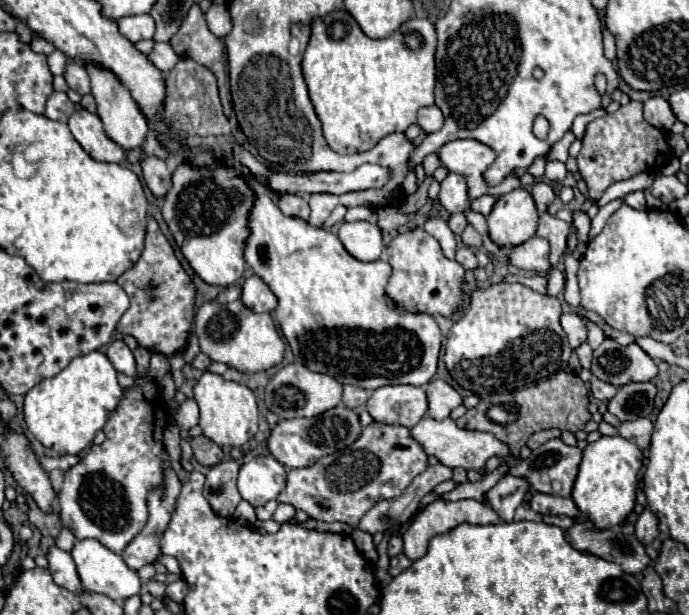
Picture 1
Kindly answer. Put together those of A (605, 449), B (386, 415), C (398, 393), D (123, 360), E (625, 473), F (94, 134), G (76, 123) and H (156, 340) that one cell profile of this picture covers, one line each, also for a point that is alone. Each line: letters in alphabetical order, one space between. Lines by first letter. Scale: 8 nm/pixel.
A E
B C
D
F G
H

